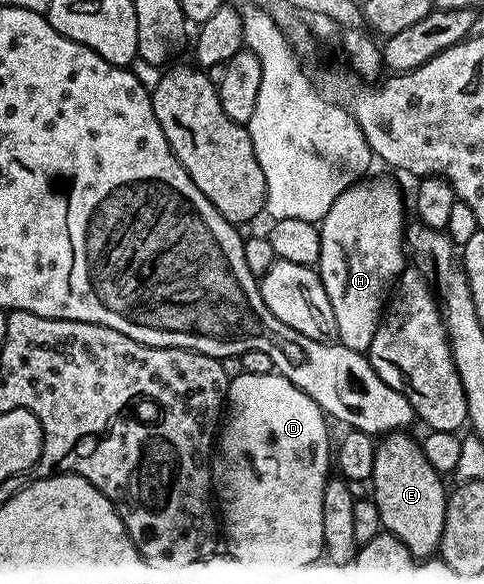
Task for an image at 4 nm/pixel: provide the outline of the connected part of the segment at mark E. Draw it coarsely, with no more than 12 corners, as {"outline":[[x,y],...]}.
{"outline":[[377,441],[371,500],[418,559],[441,548],[447,488],[422,442]]}

